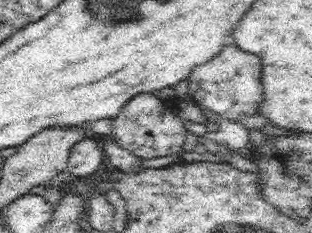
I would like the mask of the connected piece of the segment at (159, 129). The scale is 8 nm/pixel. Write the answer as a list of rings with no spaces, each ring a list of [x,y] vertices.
[[[137,93],[121,107],[112,118],[110,136],[122,149],[140,159],[154,159],[162,156],[176,156],[186,140],[187,130],[184,119],[177,114],[173,101],[155,97],[153,93]]]

